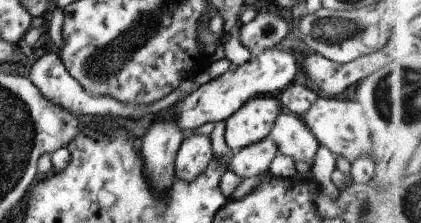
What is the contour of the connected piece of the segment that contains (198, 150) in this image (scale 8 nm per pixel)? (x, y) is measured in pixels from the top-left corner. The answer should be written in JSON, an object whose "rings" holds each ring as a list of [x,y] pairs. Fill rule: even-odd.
{"rings":[[[191,134],[183,139],[176,154],[174,174],[179,180],[191,182],[207,170],[213,157],[209,136]]]}

